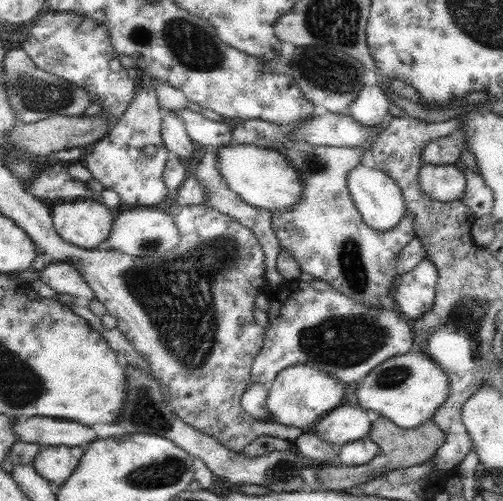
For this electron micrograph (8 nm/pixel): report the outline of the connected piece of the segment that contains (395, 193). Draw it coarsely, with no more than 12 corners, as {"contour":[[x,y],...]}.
{"contour":[[356,165],[346,191],[362,221],[388,231],[404,217],[394,179]]}

